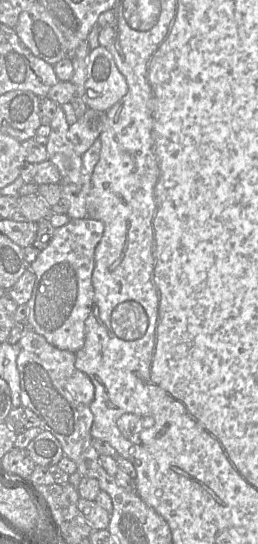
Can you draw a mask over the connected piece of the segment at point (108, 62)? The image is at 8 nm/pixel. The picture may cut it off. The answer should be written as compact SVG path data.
M107 47L90 50L84 102L89 108L106 112L127 93L128 85Z

